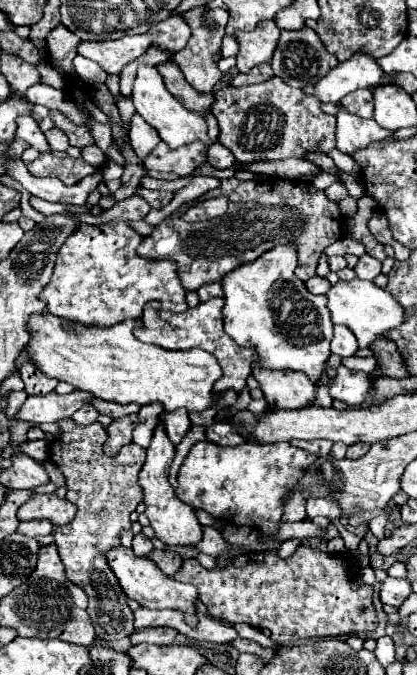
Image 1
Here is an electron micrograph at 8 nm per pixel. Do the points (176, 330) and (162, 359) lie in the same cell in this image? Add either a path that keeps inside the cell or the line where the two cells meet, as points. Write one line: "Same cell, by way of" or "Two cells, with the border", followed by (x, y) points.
Two cells, with the border (140, 319), (144, 329), (137, 330), (136, 335), (147, 344), (154, 344), (167, 350), (183, 351), (190, 350), (191, 348), (202, 348), (210, 353)

